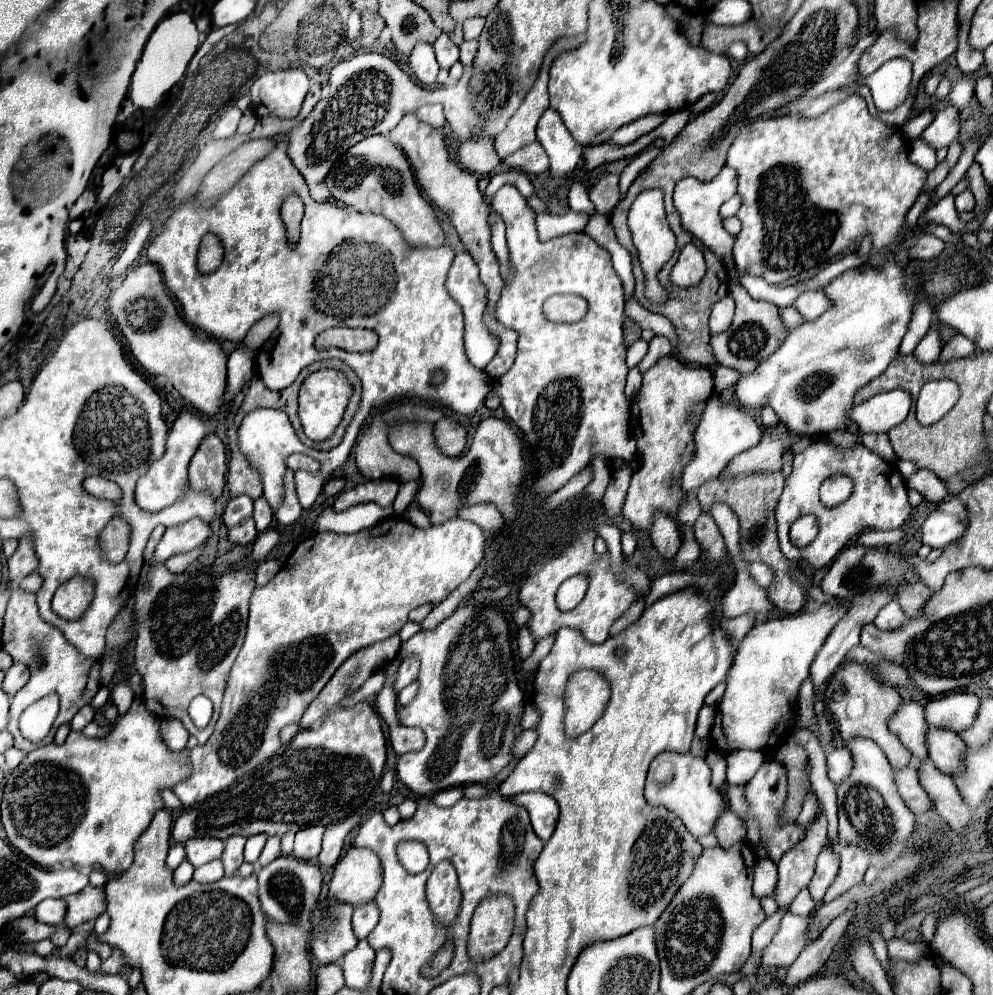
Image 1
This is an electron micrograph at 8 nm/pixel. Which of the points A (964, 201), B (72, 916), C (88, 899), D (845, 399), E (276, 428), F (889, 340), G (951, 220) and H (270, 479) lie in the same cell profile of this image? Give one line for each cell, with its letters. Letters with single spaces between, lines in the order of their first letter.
A
B C
D F
E H
G

